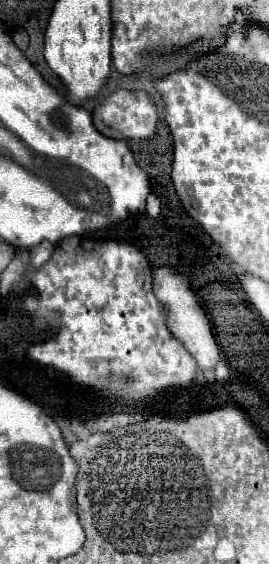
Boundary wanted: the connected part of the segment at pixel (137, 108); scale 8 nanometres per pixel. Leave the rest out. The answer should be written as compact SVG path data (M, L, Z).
M117 89L103 104L99 104L94 108L93 124L107 138L115 138L115 140L151 140L155 136L155 128L157 128L156 106L143 90Z

